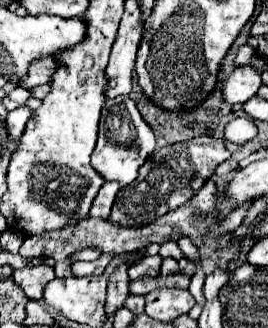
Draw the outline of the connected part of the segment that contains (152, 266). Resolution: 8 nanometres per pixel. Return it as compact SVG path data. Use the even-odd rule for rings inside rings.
M143 257L141 261L133 263L129 267L129 279L141 279L141 277L157 277L159 275L159 265L161 265L161 257Z

